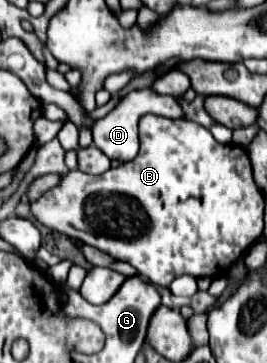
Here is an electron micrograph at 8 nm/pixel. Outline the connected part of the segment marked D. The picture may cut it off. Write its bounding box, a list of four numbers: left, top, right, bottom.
[93,89,183,161]

